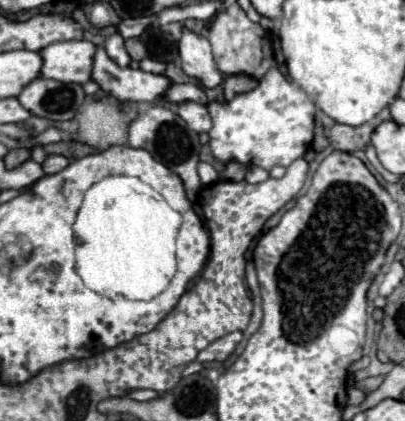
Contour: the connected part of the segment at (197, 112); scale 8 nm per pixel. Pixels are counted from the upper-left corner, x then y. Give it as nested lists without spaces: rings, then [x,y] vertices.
[[[183,102],[177,106],[177,114],[189,124],[191,130],[195,130],[197,134],[209,132],[211,130],[211,116],[207,112],[207,106],[201,106],[197,102]]]

